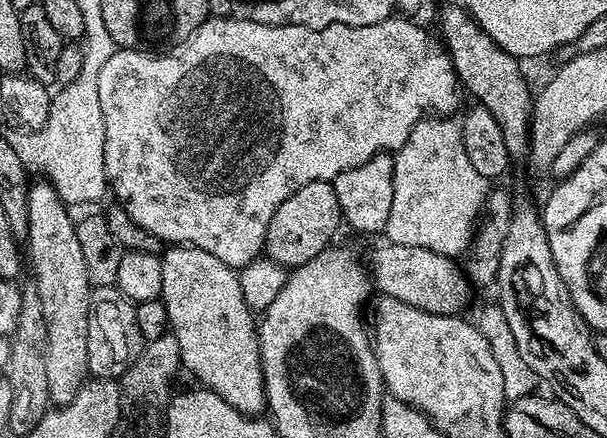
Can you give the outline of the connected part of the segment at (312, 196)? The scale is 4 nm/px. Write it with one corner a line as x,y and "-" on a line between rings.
328,180
311,182
295,190
295,194
291,194
291,198
287,198
287,202
283,202
279,210
275,210
267,226
264,251
268,259
286,269
295,269
301,264
311,262
311,258
330,247
334,243
333,235
336,234
337,227
342,227
342,224
339,198
335,198
332,183

